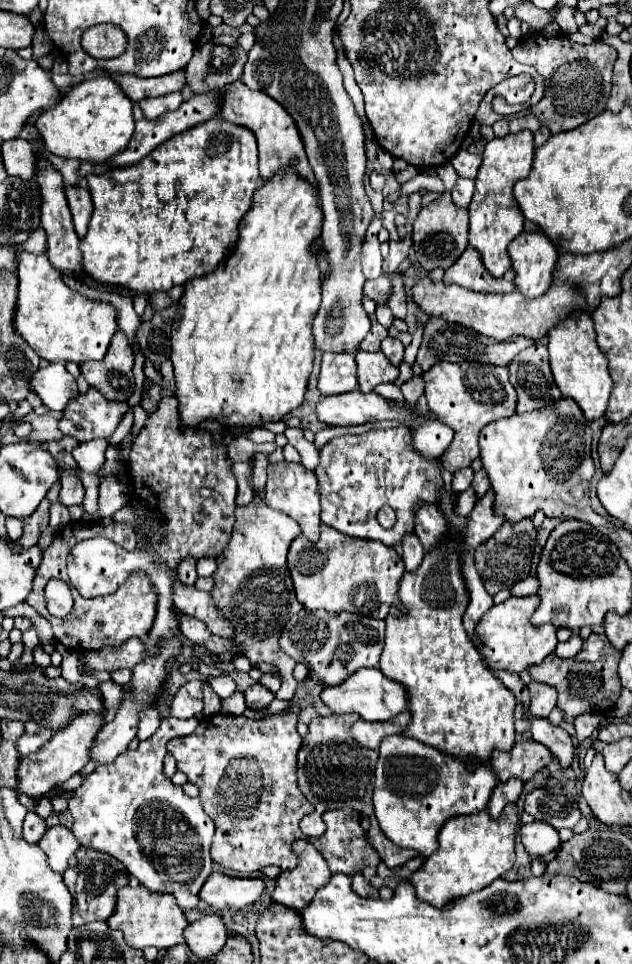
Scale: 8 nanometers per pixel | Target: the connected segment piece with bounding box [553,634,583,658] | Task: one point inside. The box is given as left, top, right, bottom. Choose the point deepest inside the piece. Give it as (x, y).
(564, 649)

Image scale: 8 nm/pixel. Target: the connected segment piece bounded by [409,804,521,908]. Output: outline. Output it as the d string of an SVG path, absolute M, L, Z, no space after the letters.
M507 804L499 818L491 818L487 810L449 818L439 832L439 850L409 878L417 896L423 902L443 908L453 896L465 896L489 886L495 878L501 878L515 864L513 844L519 826L517 804Z

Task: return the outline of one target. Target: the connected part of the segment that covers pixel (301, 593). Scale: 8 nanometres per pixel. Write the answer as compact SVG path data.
M323 524L317 542L307 544L305 536L297 536L291 542L287 564L297 600L309 610L327 610L333 614L347 610L361 616L385 618L391 606L401 604L397 584L405 572L403 560L395 548L379 540L357 540Z

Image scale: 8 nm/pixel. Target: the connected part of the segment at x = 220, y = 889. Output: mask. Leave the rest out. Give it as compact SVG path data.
M213 872L203 884L199 896L209 906L223 910L233 908L241 910L261 898L265 890L263 878L231 878L219 872Z

